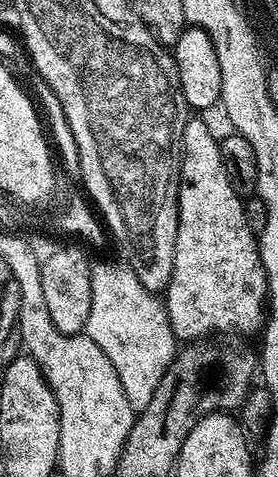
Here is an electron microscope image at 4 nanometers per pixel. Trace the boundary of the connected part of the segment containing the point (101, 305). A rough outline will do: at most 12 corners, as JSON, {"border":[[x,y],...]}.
{"border":[[120,261],[91,266],[84,333],[134,412],[179,349],[154,291]]}

